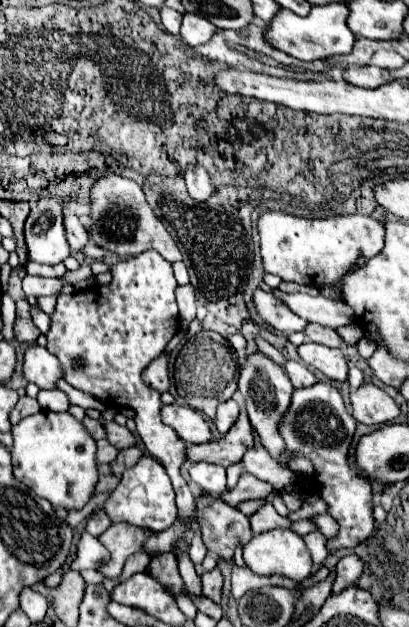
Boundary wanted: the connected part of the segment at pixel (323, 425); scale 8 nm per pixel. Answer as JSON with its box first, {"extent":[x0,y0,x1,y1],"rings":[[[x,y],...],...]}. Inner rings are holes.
{"extent":[279,382,375,554],"rings":[[[317,382],[309,388],[293,390],[291,406],[279,422],[279,432],[285,440],[283,456],[305,456],[313,464],[315,492],[339,524],[337,536],[327,540],[327,550],[331,554],[341,548],[355,548],[367,540],[375,528],[371,482],[347,462],[355,428],[357,420],[347,412],[343,396],[329,382]]]}

